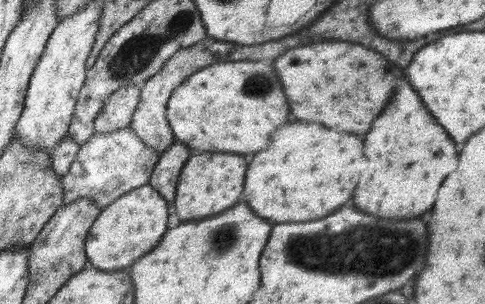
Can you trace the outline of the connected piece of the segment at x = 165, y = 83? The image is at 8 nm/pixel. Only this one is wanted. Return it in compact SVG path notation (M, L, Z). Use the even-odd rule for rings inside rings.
M207 37L207 39L193 45L189 48L181 48L177 54L173 55L171 59L165 63L165 66L157 75L152 76L142 88L141 104L137 106L135 115L133 116L133 122L130 124L147 145L151 145L153 149L163 154L163 151L167 151L171 144L175 142L173 138L173 127L169 124L168 119L168 104L172 94L176 91L176 88L183 84L183 80L189 78L191 74L196 74L203 67L220 63L225 61L225 58L229 58L229 54L235 50L235 46L239 45L234 42L221 41L213 37Z

